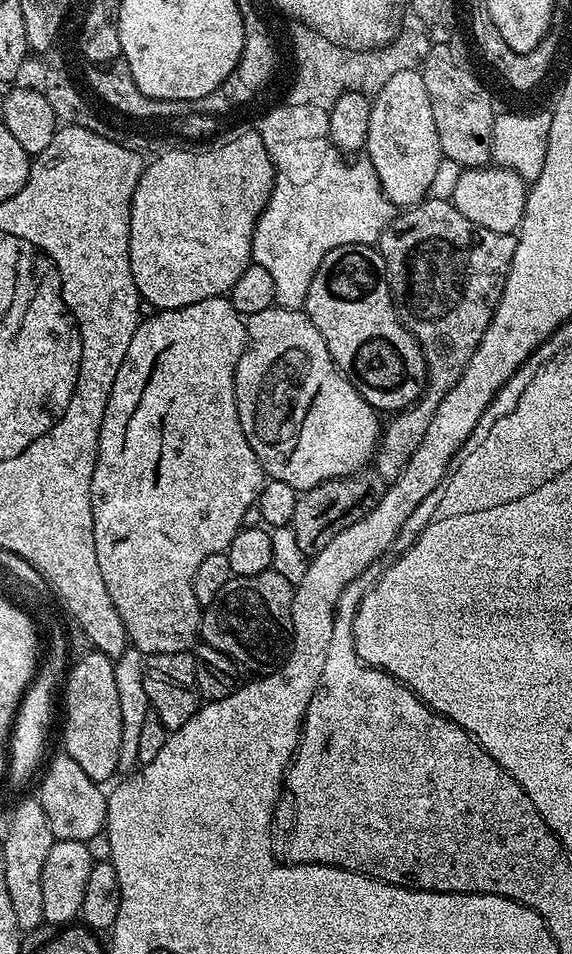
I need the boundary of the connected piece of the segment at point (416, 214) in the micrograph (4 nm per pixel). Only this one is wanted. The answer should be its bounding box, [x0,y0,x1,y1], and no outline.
[374,198,516,482]

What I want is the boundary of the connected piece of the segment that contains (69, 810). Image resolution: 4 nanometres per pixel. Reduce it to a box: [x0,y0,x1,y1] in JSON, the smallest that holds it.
[38,754,108,842]

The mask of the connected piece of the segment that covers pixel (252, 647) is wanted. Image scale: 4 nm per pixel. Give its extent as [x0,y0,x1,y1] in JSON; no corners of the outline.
[199,570,294,674]

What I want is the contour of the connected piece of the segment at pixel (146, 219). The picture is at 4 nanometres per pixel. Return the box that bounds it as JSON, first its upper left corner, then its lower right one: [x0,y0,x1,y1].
[130,131,278,310]

